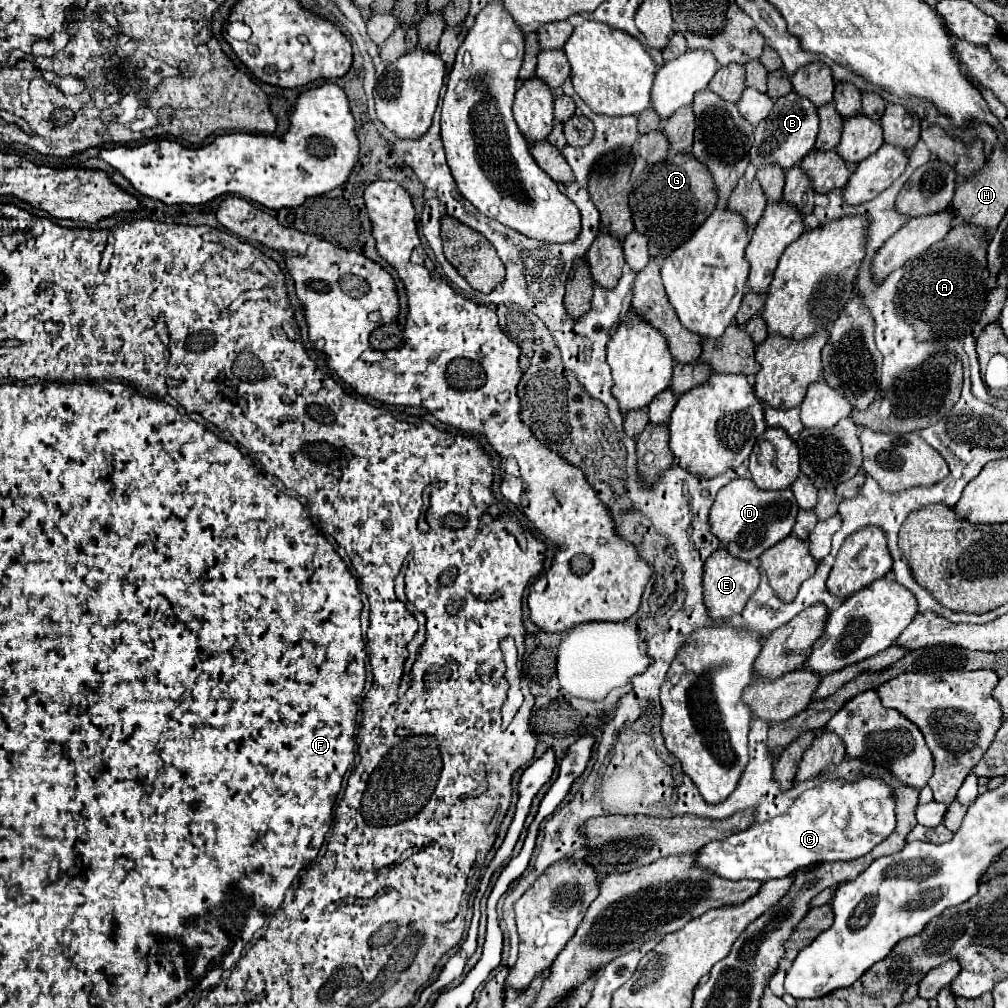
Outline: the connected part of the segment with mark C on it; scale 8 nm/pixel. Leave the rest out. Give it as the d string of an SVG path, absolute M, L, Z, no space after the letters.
M864 777L856 783L828 779L798 795L784 815L704 845L696 853L696 865L730 881L756 879L766 883L788 877L798 867L862 857L872 851L874 845L884 841L894 827L892 789L884 781L874 777Z

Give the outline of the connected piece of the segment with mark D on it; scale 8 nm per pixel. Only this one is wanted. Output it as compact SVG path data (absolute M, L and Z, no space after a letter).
M734 479L718 491L708 519L712 535L722 543L728 553L742 561L756 563L766 549L792 533L796 513L798 505L790 489L762 491L756 489L750 479Z

